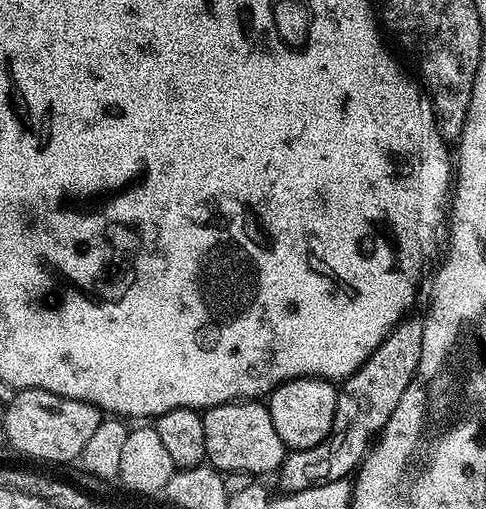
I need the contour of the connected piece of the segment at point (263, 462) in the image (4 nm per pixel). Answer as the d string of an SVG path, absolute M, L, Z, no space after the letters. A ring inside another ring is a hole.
M238 401L208 408L202 414L205 458L208 466L222 472L245 471L254 477L276 472L285 460L287 448L271 425L271 413L261 401Z

